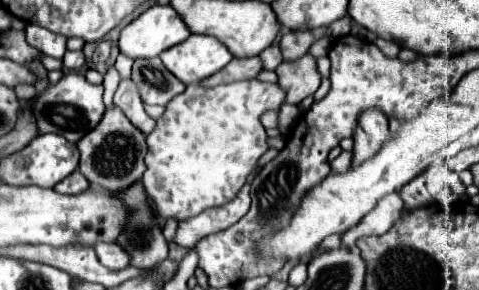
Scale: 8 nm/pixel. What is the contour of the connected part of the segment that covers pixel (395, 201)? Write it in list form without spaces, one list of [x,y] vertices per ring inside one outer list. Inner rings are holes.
[[[399,193],[385,195],[383,199],[379,199],[379,203],[359,225],[343,233],[343,247],[355,249],[357,239],[367,237],[367,235],[383,235],[385,231],[393,227],[393,223],[401,217],[401,213],[403,213],[403,199],[399,197]]]

